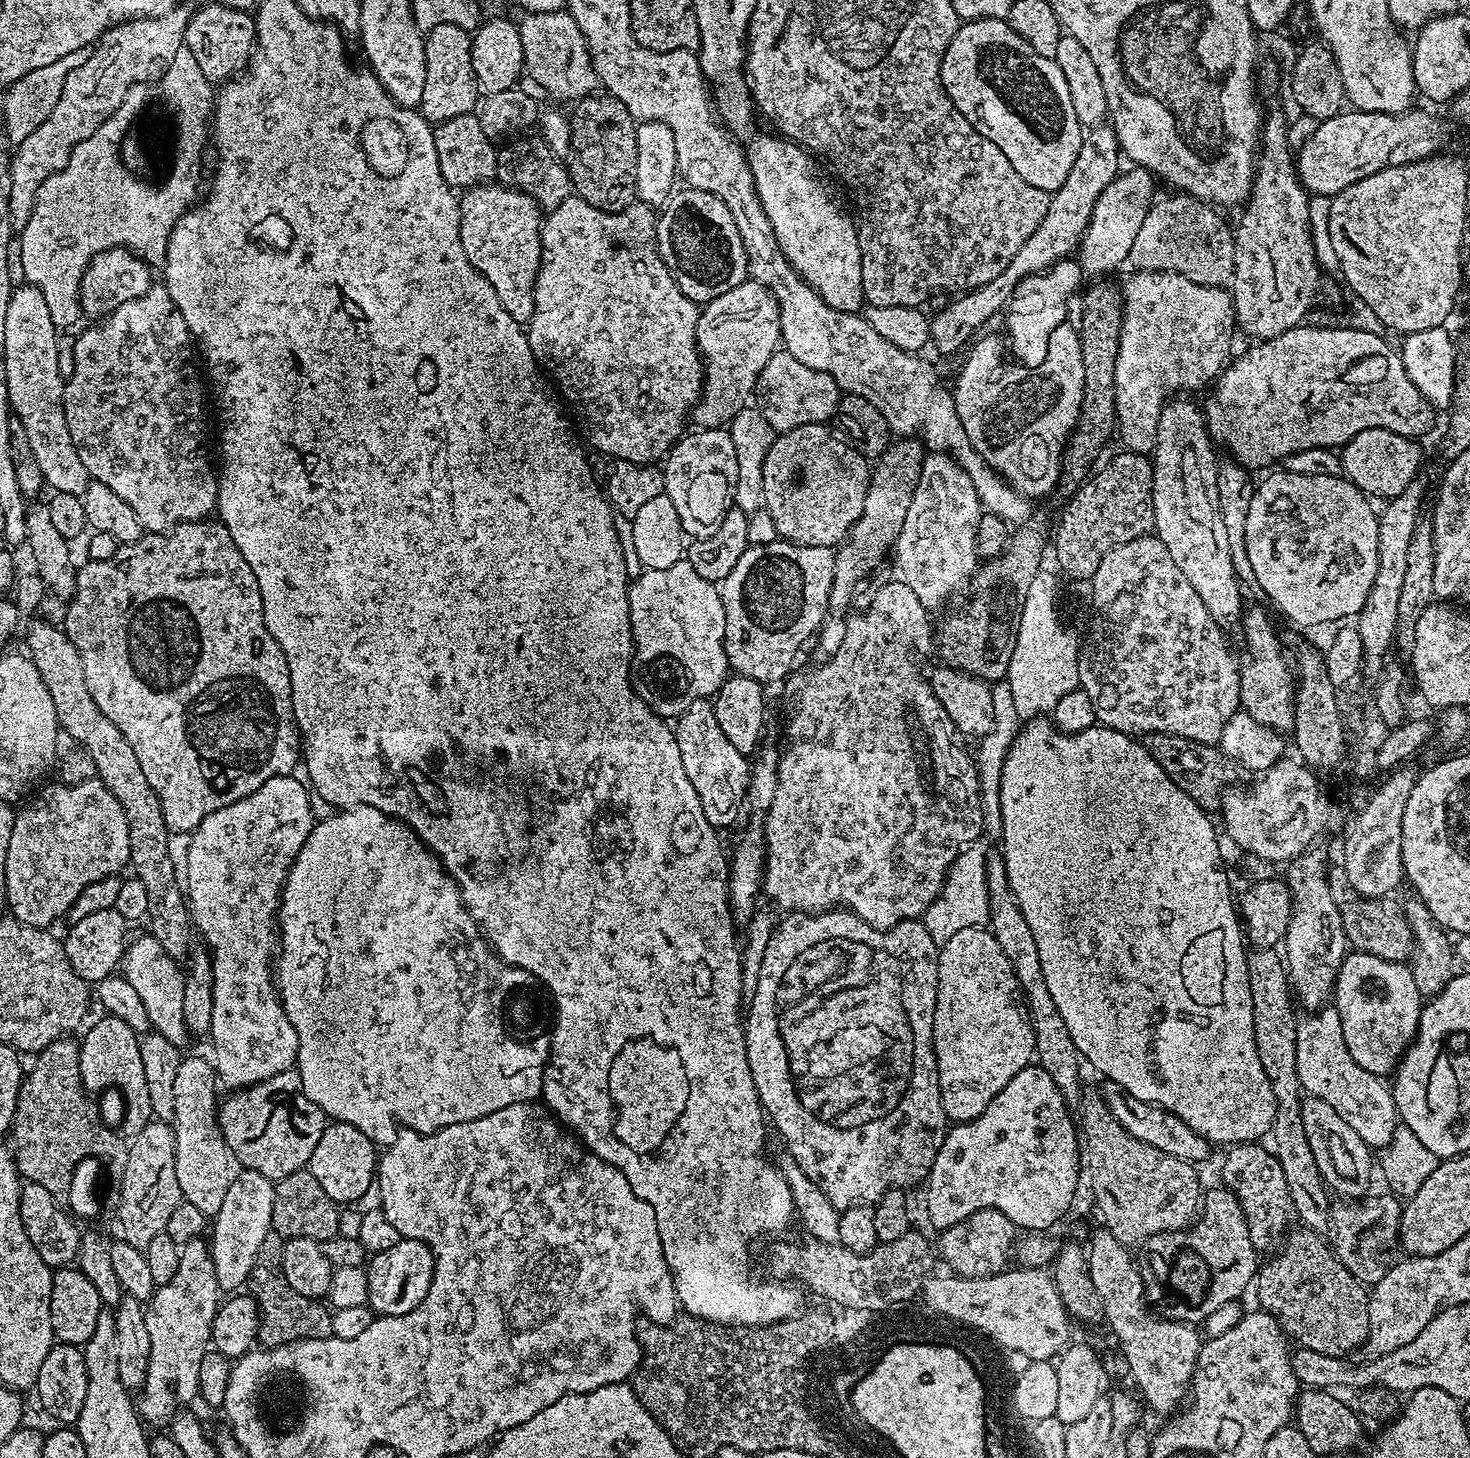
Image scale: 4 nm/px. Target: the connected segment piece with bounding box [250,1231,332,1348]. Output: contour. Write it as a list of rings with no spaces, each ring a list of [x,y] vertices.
[[[271,1231],[266,1234],[265,1241],[262,1242],[261,1249],[258,1250],[256,1264],[253,1266],[250,1279],[250,1295],[256,1300],[256,1305],[260,1307],[258,1340],[265,1348],[279,1348],[282,1344],[290,1344],[297,1340],[327,1340],[332,1335],[332,1312],[329,1305],[298,1294],[298,1290],[294,1290],[294,1286],[290,1286],[290,1282],[286,1282],[286,1274],[282,1266],[284,1241],[285,1237],[279,1236],[277,1232]]]

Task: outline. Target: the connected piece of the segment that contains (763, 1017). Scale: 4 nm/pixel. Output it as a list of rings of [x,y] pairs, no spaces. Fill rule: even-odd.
[[[847,910],[788,914],[783,919],[773,930],[772,937],[764,948],[760,973],[756,976],[756,989],[753,992],[751,989],[750,1003],[746,1008],[744,1037],[750,1074],[754,1078],[765,1117],[788,1143],[787,1155],[806,1174],[806,1178],[822,1190],[833,1207],[843,1210],[859,1204],[875,1206],[892,1189],[908,1190],[911,1184],[916,1184],[919,1180],[920,1183],[927,1181],[928,1172],[950,1127],[948,1115],[942,1110],[936,1055],[932,1045],[934,1006],[938,990],[938,946],[920,920],[904,920],[898,926],[881,930],[871,928]]]

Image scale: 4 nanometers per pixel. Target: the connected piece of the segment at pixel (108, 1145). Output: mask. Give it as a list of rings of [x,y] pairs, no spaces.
[[[72,1038],[56,1040],[42,1049],[35,1060],[36,1065],[29,1072],[27,1069],[23,1077],[10,1129],[10,1144],[21,1177],[64,1198],[75,1167],[84,1159],[96,1159],[118,1182],[126,1170],[128,1144],[123,1135],[101,1123],[97,1105],[92,1096],[88,1097],[89,1089],[82,1082],[79,1043]]]

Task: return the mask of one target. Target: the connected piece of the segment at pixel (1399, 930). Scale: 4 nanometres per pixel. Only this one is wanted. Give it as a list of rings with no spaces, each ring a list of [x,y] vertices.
[[[1336,862],[1333,867],[1331,865],[1326,875],[1335,904],[1338,906],[1339,913],[1342,914],[1343,930],[1346,931],[1351,949],[1400,963],[1407,963],[1415,955],[1415,936],[1408,919],[1405,918],[1403,907],[1398,902],[1396,904],[1395,899],[1366,900],[1356,895],[1350,889],[1350,880],[1343,863]]]

